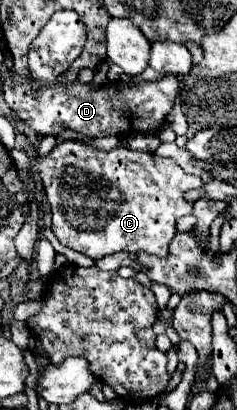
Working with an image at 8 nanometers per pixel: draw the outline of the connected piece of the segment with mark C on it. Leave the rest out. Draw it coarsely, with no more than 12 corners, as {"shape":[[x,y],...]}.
{"shape":[[59,142],[41,176],[63,246],[165,256],[183,194],[173,158]]}

